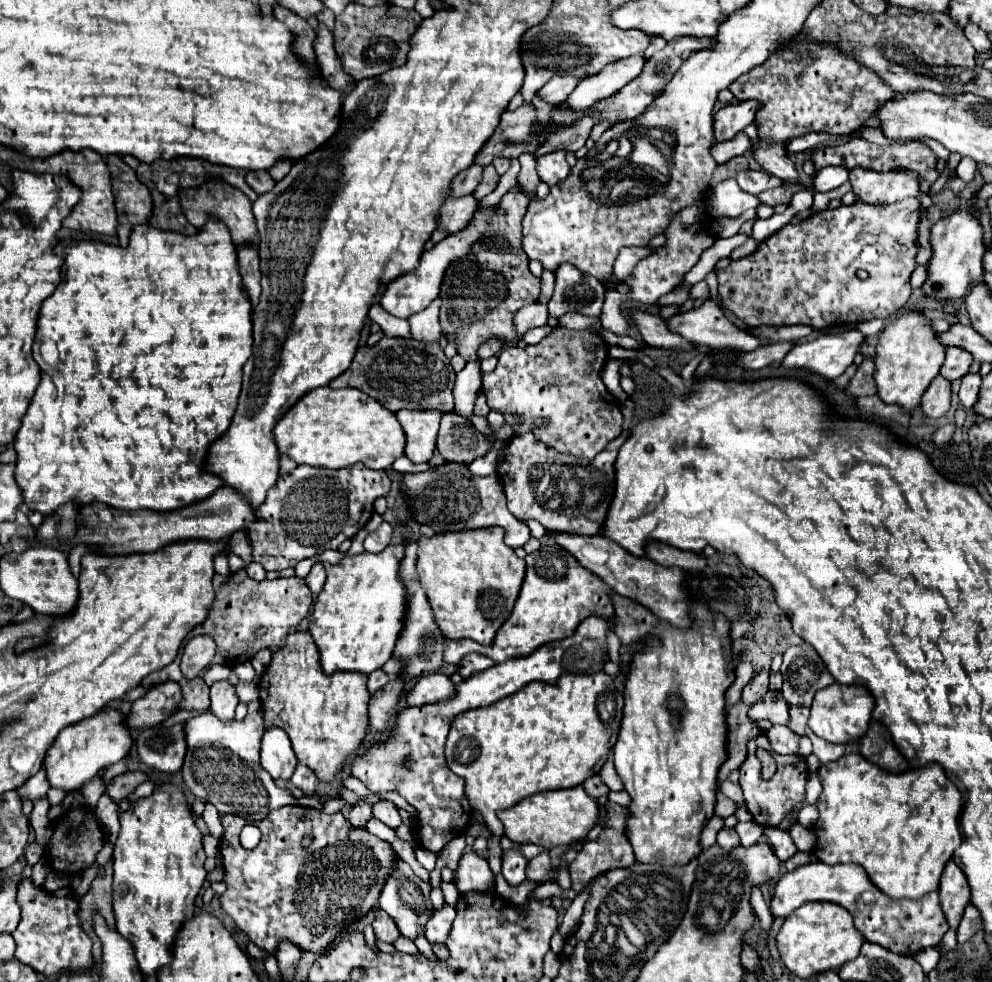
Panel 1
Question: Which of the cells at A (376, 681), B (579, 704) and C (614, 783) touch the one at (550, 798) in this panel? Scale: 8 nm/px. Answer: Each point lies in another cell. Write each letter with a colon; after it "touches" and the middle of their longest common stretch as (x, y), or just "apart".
A: apart
B: touches (524, 798)
C: apart

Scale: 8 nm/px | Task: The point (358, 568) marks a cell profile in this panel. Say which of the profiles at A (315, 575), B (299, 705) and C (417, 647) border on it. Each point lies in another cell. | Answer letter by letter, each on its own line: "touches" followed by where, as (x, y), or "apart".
A: touches (325, 580)
B: touches (320, 660)
C: touches (408, 597)

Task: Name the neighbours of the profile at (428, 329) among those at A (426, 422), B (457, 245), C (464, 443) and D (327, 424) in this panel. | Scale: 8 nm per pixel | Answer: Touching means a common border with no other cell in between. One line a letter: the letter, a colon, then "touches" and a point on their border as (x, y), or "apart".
A: apart
B: touches (424, 308)
C: apart
D: apart

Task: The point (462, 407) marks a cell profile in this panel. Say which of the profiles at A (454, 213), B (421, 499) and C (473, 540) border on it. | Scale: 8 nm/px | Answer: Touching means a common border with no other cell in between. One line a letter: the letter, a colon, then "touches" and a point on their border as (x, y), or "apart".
A: apart
B: apart
C: apart

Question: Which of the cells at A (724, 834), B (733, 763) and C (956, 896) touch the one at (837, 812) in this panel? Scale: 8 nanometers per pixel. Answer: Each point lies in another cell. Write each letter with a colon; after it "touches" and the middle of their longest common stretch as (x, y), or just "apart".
A: apart
B: apart
C: touches (942, 872)

